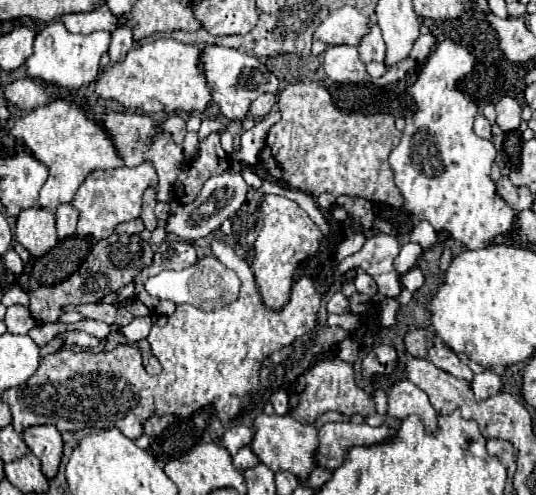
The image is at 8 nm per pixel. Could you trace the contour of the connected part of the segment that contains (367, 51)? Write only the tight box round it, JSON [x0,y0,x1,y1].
[357,20,385,64]

